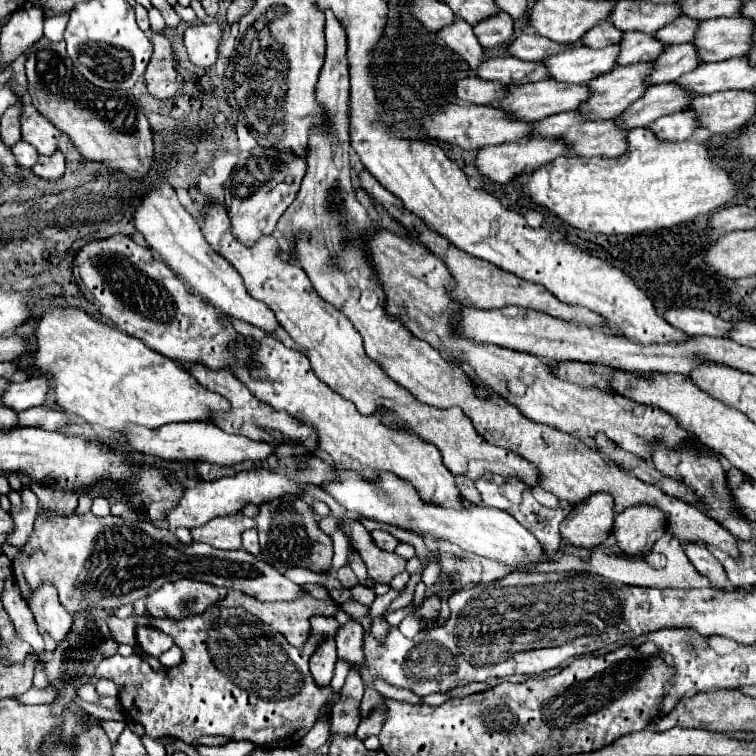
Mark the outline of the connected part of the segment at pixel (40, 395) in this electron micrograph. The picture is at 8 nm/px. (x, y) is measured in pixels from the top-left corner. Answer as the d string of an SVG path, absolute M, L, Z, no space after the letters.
M32 377L24 383L12 383L8 387L8 391L4 393L2 403L6 403L8 407L14 407L16 411L44 405L48 389L50 389L50 385L48 385L46 377Z

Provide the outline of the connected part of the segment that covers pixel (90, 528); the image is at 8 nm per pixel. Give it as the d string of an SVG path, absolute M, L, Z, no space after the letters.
M92 513L50 519L38 515L26 547L18 551L4 545L2 551L10 557L16 573L22 571L30 591L42 583L54 585L58 601L70 615L86 609L114 613L114 609L148 597L164 583L178 579L196 579L216 587L236 589L258 601L294 601L306 595L278 569L258 561L244 549L222 551L204 543L184 545L170 529L158 527L148 519L96 517Z

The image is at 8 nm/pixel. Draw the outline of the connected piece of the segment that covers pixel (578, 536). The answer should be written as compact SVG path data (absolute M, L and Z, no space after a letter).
M592 495L560 523L560 537L574 547L598 547L610 535L614 517L612 499L608 499L608 495Z

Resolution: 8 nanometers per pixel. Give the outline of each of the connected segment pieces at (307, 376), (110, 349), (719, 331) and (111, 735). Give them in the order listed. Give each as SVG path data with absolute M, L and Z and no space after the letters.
M266 335L254 341L254 359L260 363L256 369L232 371L248 389L260 397L260 401L276 407L276 411L288 411L296 415L302 423L312 423L318 433L318 445L328 453L334 463L342 469L360 473L366 481L376 481L384 471L408 481L420 495L424 503L464 509L464 499L454 483L454 475L444 467L440 451L430 443L420 443L420 439L410 439L404 431L388 429L380 419L382 415L362 415L356 405L326 383L322 383L310 367L310 361L298 349L286 347L276 337Z
M48 309L36 323L36 345L38 349L32 353L36 363L34 371L52 379L56 401L64 411L80 415L90 425L100 425L104 429L122 433L130 425L156 431L166 423L210 421L214 411L230 411L228 401L202 387L188 371L184 371L172 359L164 359L160 353L148 349L136 337L130 337L112 325L100 323L80 309Z
M692 307L668 309L664 313L664 319L676 329L684 331L686 335L724 337L724 327L728 327L728 321L722 321L702 309L692 309Z
M101 720L100 725L102 725L102 729L104 729L112 745L117 742L119 735L126 727L125 722L115 720Z

